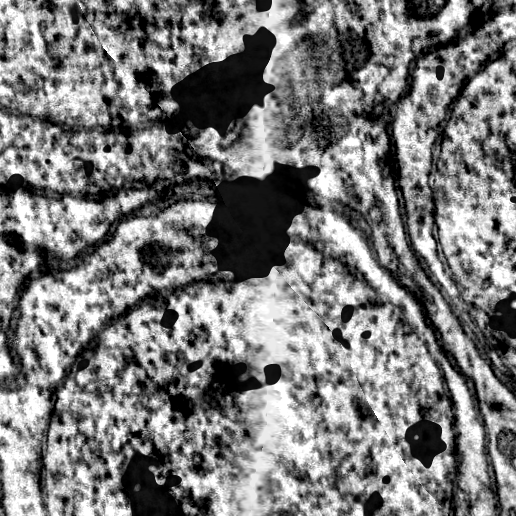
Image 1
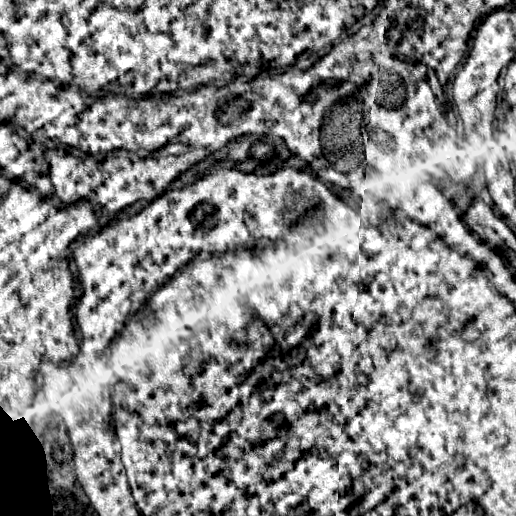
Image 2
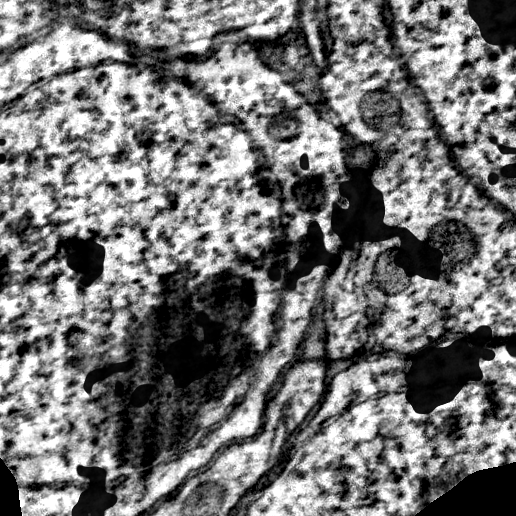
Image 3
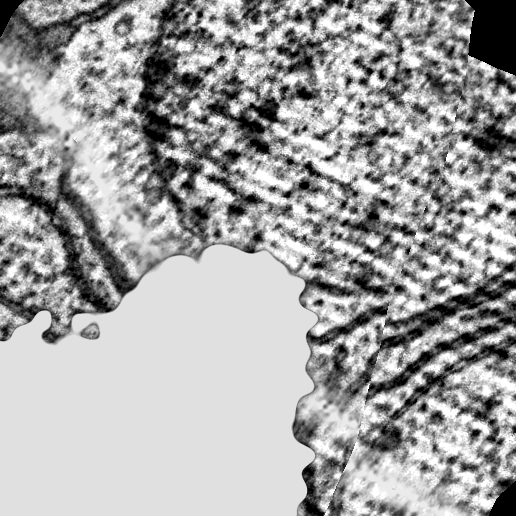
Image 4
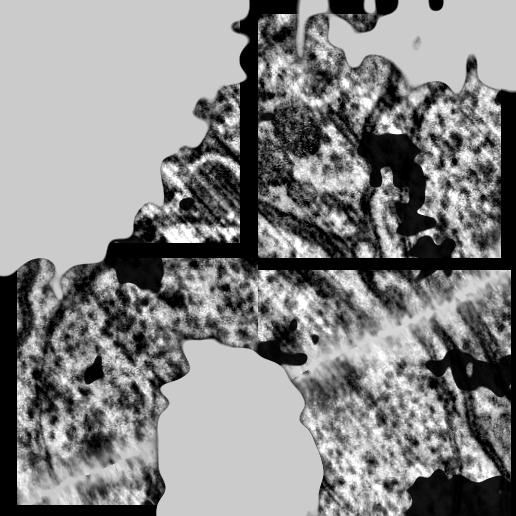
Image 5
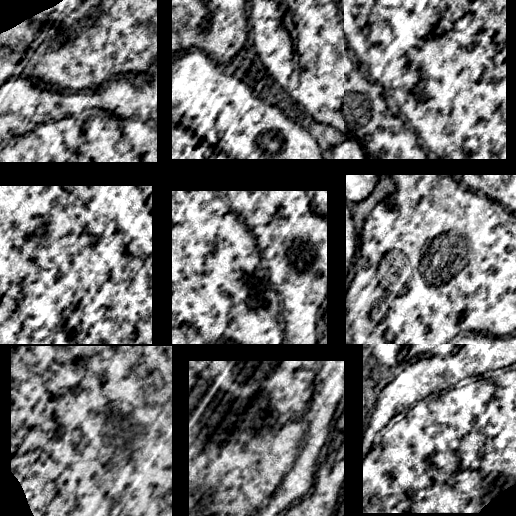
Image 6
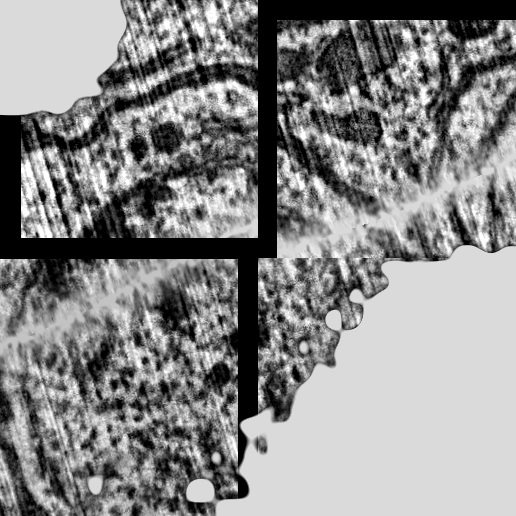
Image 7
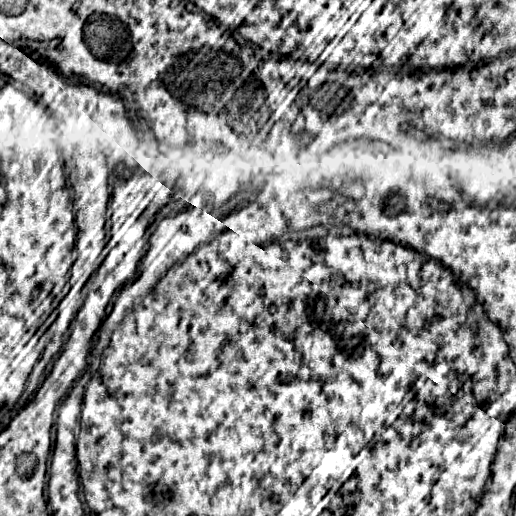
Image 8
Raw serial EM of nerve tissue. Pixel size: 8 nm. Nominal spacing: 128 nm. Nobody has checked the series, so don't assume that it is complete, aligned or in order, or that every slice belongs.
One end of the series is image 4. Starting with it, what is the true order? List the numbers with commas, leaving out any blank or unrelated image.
4, 7, 8, 1, 2, 5, 6, 3

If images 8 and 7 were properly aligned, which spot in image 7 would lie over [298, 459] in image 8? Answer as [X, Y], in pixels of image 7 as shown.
[227, 419]

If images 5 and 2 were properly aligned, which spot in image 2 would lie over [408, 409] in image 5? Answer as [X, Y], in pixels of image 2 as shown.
[491, 365]

